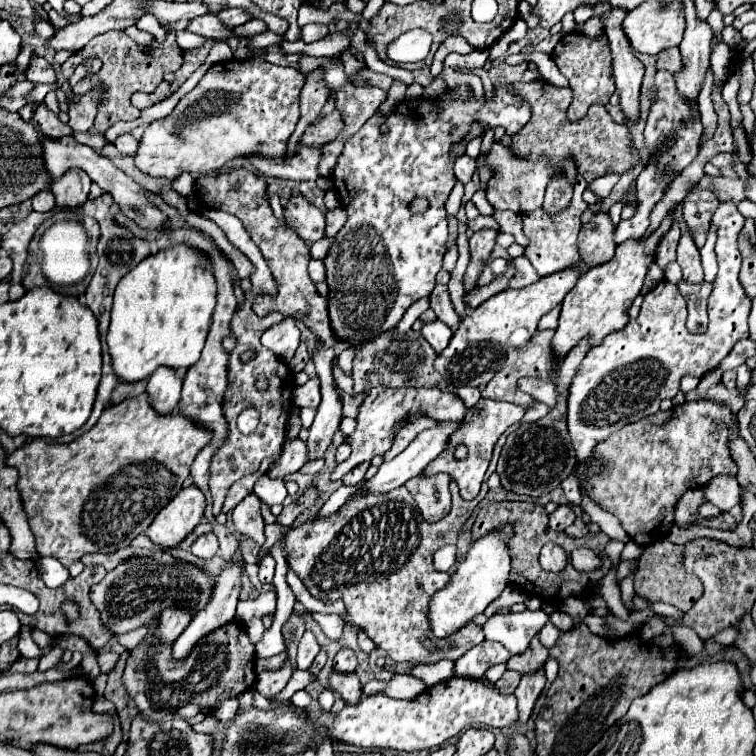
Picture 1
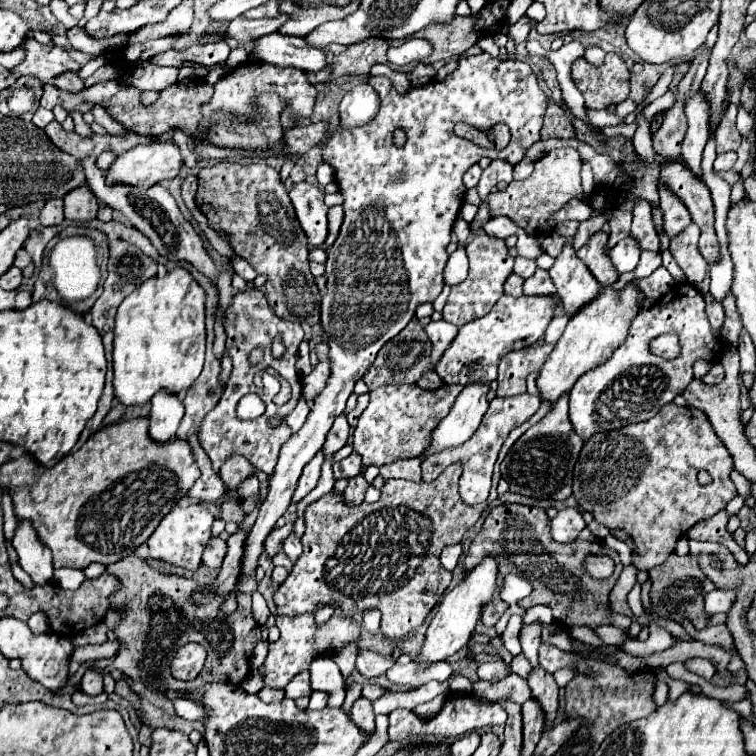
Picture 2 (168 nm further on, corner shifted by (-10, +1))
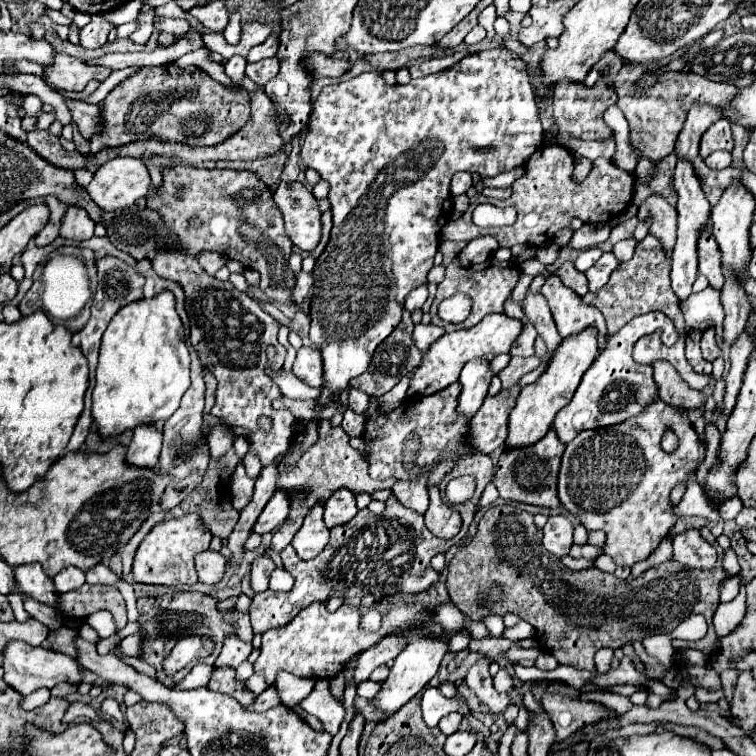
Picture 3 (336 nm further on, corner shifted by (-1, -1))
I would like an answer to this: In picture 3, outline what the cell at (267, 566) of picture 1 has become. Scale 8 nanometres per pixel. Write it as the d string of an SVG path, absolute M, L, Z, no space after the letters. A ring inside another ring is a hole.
M277 568L271 574L271 582L269 582L269 590L291 590L293 588L293 576L285 570L285 568Z

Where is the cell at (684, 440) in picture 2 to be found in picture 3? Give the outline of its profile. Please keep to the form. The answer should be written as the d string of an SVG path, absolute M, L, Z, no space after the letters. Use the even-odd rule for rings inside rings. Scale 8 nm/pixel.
M655 400L653 404L649 404L649 408L645 408L645 412L641 412L641 416L635 416L633 420L625 420L625 422L615 424L615 426L609 426L609 428L583 430L583 432L579 432L579 434L567 444L567 448L565 448L565 452L563 452L561 470L559 470L559 478L557 478L557 496L559 496L561 504L563 504L563 508L565 508L569 514L577 516L577 518L581 520L581 524L583 524L589 532L591 532L591 530L603 530L603 532L607 534L607 542L605 542L603 550L605 550L605 554L609 554L609 556L615 560L615 564L619 564L619 566L633 566L635 562L645 560L645 558L659 546L659 542L669 534L669 528L671 528L671 526L675 524L675 520L677 520L675 514L673 514L673 506L669 504L669 494L671 494L671 490L675 488L677 482L687 480L687 478L691 476L691 472L703 462L703 458L705 458L705 448L699 444L699 436L697 436L693 424L689 422L685 410L673 408L673 406L665 404L663 400ZM667 430L675 432L677 438L679 438L679 448L677 448L673 454L665 454L665 452L661 450L661 438L663 438L663 432L667 432Z

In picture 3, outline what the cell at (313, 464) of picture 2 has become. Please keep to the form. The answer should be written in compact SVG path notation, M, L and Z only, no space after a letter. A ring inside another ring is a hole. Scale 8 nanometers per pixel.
M277 490L269 500L269 504L265 506L265 510L261 512L261 516L257 518L253 532L265 534L275 530L275 526L281 524L287 518L287 514L289 514L289 496L285 496L283 490Z

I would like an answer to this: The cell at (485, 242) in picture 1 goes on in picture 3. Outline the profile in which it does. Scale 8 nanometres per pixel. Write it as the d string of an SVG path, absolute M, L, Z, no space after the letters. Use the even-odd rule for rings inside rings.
M491 258L491 260L483 262L483 264L469 266L469 268L461 268L457 262L451 262L451 264L447 266L447 270L445 270L443 282L437 286L437 294L435 294L435 300L433 300L431 310L429 310L429 314L431 314L431 324L445 328L445 332L455 332L455 330L463 330L463 328L471 328L471 326L479 324L487 314L497 314L497 312L501 314L501 312L505 312L505 310L503 310L503 304L505 304L507 298L511 298L511 290L515 288L517 280L519 280L519 270L513 268L511 264L499 266L499 262L497 262L495 258ZM455 292L465 292L465 294L469 294L469 296L473 298L473 310L471 310L469 318L467 318L465 322L461 322L461 324L443 322L443 320L437 316L437 306L439 306L439 302L445 300L445 298L449 298L449 296L453 296Z

